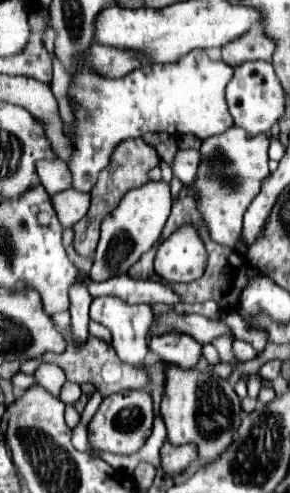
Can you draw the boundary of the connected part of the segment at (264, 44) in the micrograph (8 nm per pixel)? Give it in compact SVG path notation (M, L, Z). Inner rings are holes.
M254 24L246 34L222 46L222 60L230 66L240 66L248 60L266 60L270 62L274 52L274 42L262 34L262 26Z

